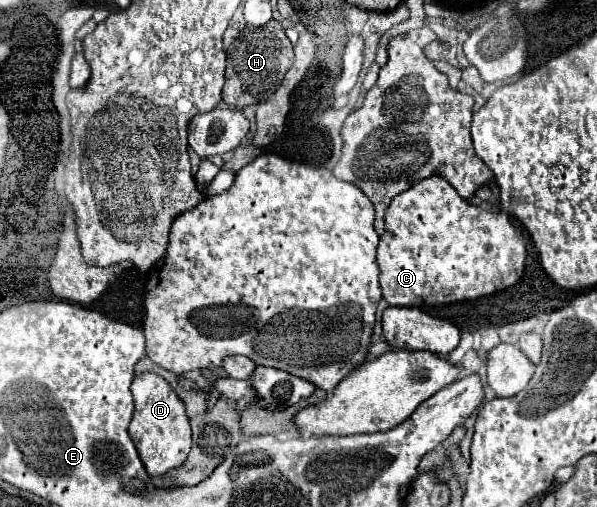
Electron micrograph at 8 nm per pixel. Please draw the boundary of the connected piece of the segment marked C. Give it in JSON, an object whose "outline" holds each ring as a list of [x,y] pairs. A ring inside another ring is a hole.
{"outline":[[[431,176],[395,196],[385,212],[385,232],[379,238],[379,286],[389,306],[439,306],[481,298],[513,286],[525,270],[525,244],[507,214],[463,200],[441,176]]]}

